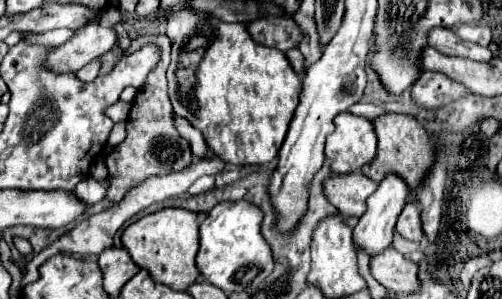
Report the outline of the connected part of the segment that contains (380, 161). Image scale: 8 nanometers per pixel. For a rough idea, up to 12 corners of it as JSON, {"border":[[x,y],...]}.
{"border":[[413,117],[375,119],[379,147],[363,173],[377,183],[398,175],[406,203],[437,157]]}

